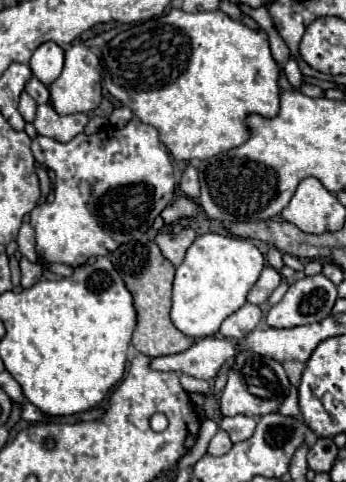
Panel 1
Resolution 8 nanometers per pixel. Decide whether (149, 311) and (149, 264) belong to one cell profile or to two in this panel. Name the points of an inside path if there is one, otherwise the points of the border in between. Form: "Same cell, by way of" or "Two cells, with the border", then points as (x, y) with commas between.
Same cell, by way of (151, 289)

